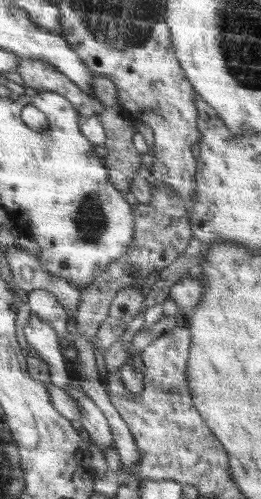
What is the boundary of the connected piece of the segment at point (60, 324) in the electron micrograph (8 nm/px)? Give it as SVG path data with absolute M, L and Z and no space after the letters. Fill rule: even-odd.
M33 290L28 294L30 312L47 322L58 335L59 340L68 337L67 314L59 300L47 290Z

